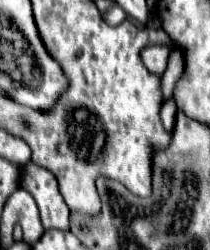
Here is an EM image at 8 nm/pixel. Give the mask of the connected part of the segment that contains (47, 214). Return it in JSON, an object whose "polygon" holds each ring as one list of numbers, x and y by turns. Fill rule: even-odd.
{"polygon":[[28,162,22,170,22,188,34,196,40,208,42,226,46,230,50,228,66,230,68,228,70,210,66,208,62,194,58,194,58,180,54,180,46,168,42,170,38,168,38,164]]}

